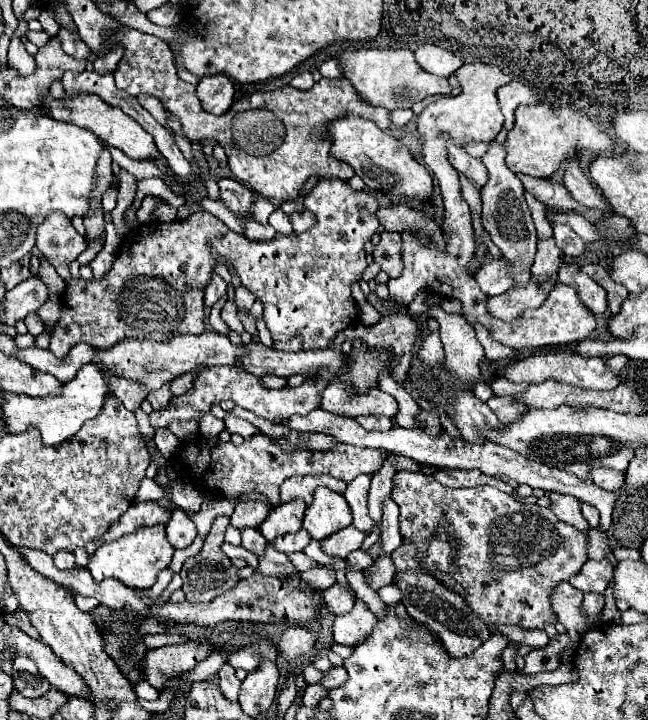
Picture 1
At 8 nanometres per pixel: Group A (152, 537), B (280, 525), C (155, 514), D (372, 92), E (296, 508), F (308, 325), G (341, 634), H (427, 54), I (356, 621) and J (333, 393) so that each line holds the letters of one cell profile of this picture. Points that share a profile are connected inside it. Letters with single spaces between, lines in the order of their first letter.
A
B E
C
D
F
G I
H
J

